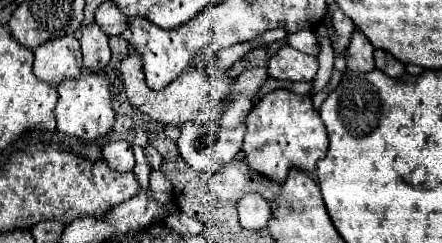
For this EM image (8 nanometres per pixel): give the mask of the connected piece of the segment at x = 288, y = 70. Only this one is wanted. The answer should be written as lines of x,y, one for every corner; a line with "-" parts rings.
280,47
268,61
268,75
274,79
290,81
314,81
318,71
318,59
292,47

